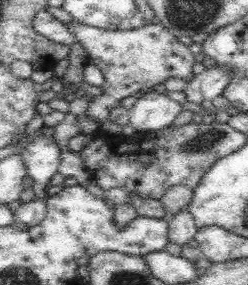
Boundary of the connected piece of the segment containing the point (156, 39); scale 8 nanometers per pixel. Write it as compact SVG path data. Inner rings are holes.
M75 20L65 25L75 36L76 42L87 52L88 63L96 63L103 72L101 86L104 94L96 99L96 103L91 103L86 112L93 120L99 120L103 125L108 120L111 106L117 106L122 98L139 95L171 76L187 81L194 76L191 66L198 58L162 24L148 22L141 28L122 31L99 29Z

